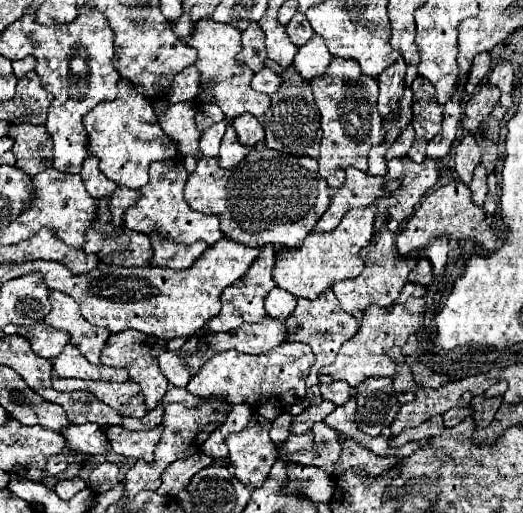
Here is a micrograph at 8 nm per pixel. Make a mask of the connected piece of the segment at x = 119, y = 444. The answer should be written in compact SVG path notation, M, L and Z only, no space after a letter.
M111 426L107 430L107 438L111 442L111 448L117 454L143 458L149 462L153 460L153 450L161 438L161 426L151 428L151 430L139 430L139 432L131 432L121 426Z

